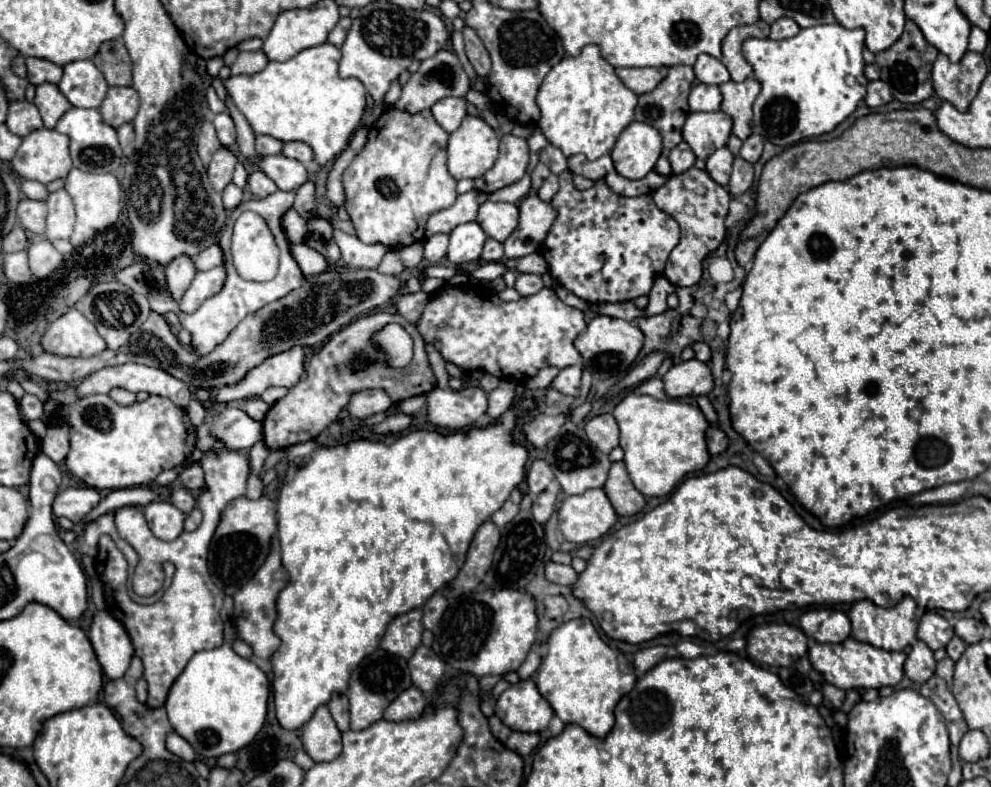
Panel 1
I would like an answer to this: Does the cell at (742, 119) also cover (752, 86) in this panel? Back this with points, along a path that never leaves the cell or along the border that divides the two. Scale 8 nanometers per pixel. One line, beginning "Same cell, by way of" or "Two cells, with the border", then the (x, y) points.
Same cell, by way of (749, 98)

